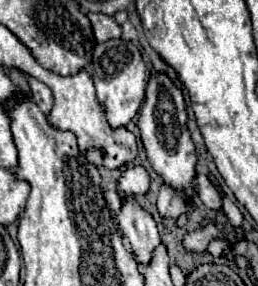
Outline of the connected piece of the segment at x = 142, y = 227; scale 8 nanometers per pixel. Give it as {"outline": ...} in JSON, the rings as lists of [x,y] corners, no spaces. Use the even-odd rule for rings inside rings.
{"outline":[[[127,201],[117,215],[119,227],[127,237],[137,263],[149,265],[153,259],[153,251],[161,245],[161,237],[157,233],[153,217],[135,201]]]}

